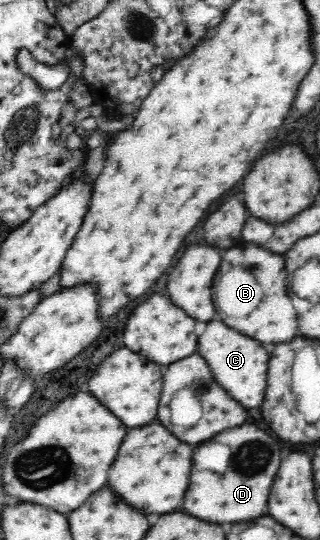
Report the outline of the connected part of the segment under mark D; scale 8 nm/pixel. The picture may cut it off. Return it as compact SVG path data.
M240 425L217 433L211 441L226 443L232 447L232 461L224 473L214 473L206 469L192 469L190 487L184 497L184 511L214 523L236 523L256 519L264 513L274 477L280 467L280 443L272 435L264 433L256 425Z

